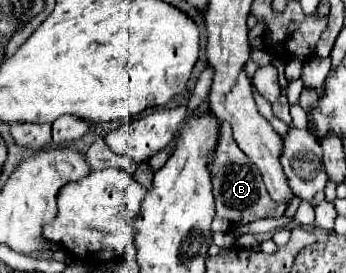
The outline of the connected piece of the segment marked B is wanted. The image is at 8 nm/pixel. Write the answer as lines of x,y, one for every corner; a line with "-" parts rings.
222,122
216,158
212,164
212,184
216,198
216,216
212,222
214,232
232,232
240,224
248,224
258,218
280,218
286,212
286,204
278,204
268,196
260,170
252,164
252,160
246,154
242,154
242,150
232,138
228,122

